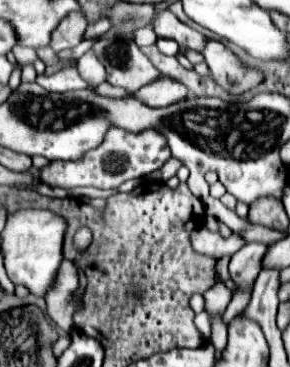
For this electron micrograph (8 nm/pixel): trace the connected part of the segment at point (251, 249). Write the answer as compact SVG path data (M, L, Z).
M251 242L251 244L245 244L237 254L231 256L229 274L231 274L231 280L235 282L235 292L253 288L255 278L261 272L261 258L265 250L267 246Z

